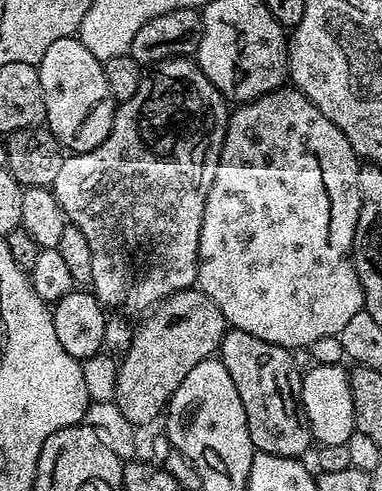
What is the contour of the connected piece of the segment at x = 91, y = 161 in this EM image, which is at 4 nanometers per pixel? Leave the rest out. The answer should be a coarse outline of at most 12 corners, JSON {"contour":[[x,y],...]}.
{"contour":[[158,62],[52,184],[102,307],[197,281],[230,111]]}

